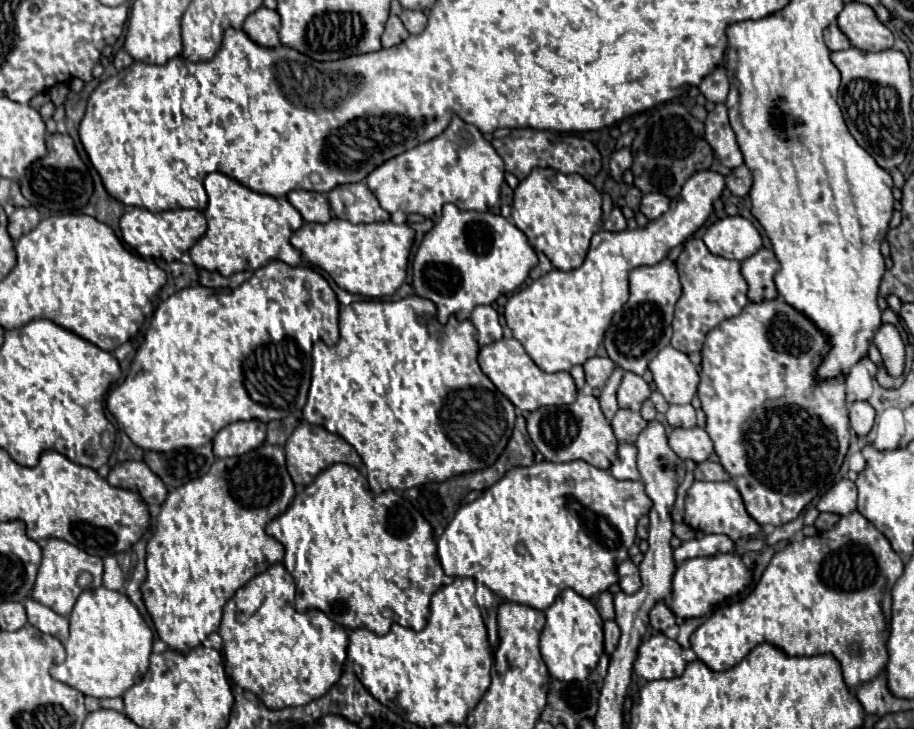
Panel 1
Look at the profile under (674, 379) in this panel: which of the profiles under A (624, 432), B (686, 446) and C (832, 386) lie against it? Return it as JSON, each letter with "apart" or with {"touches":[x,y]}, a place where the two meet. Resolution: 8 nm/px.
{"A":"apart","B":"apart","C":{"touches":[699,381]}}

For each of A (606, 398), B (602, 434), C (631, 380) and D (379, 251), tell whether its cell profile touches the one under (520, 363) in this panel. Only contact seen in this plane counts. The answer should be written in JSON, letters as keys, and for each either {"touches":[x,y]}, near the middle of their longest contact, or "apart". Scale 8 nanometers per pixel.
{"A":"apart","B":{"touches":[554,406]},"C":"apart","D":"apart"}

